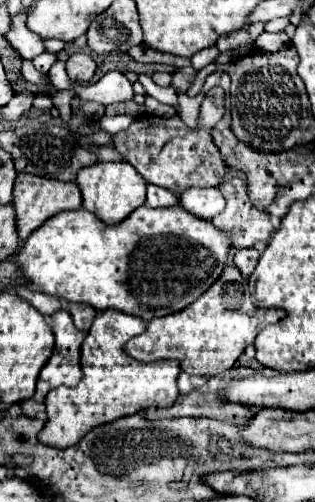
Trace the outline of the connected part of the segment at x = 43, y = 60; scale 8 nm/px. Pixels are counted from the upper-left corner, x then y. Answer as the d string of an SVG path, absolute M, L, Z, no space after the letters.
M42 53L42 55L38 55L38 57L34 57L32 59L32 63L34 63L34 67L40 71L40 73L48 73L48 69L56 63L56 55L52 55L52 53Z

